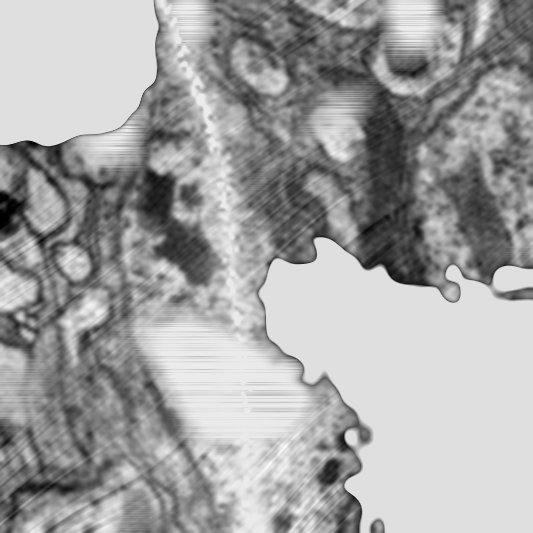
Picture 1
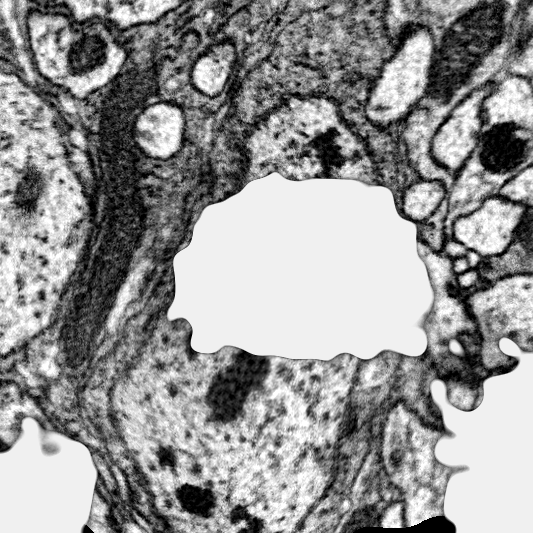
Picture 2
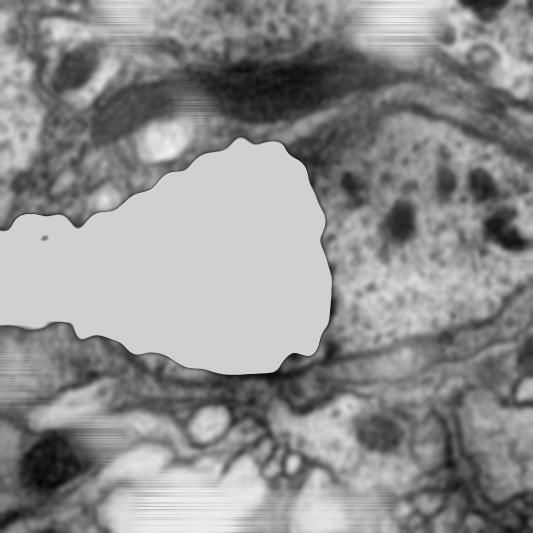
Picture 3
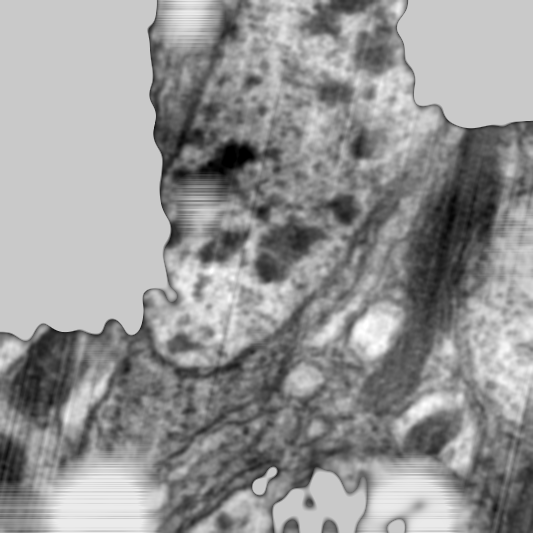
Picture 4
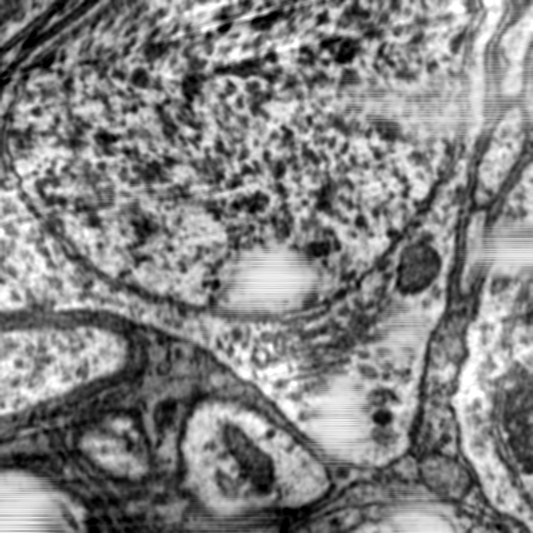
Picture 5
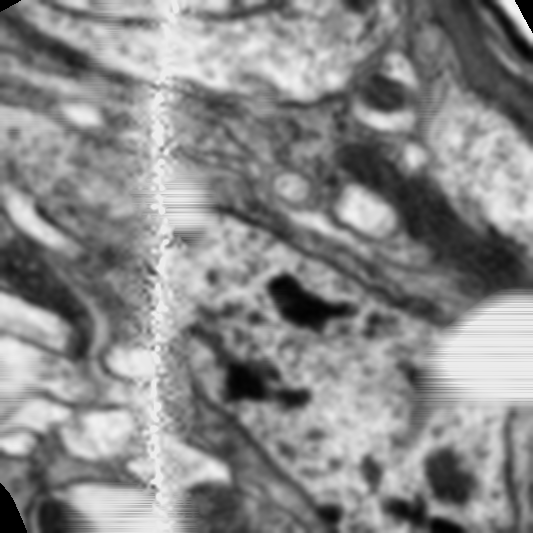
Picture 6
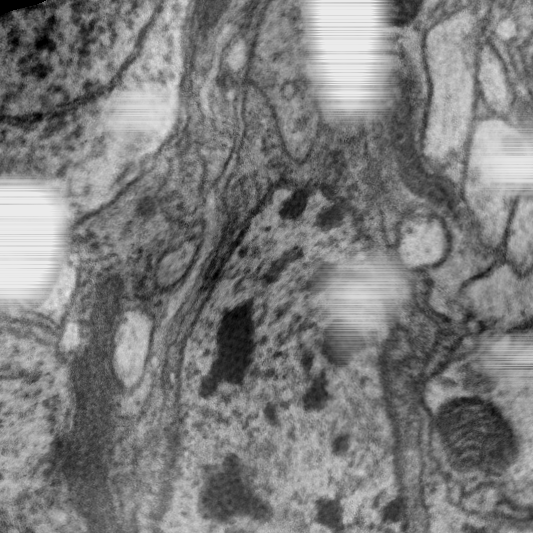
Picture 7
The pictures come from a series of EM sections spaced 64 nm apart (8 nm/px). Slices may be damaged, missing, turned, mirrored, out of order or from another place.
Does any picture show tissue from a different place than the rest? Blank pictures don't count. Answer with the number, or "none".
5

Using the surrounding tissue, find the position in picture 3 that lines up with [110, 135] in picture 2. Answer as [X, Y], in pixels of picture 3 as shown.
[163, 92]

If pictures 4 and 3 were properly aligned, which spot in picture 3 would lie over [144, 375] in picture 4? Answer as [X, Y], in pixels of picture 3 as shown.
[89, 356]

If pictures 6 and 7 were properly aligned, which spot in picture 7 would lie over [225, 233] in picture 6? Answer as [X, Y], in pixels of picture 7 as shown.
[265, 228]

